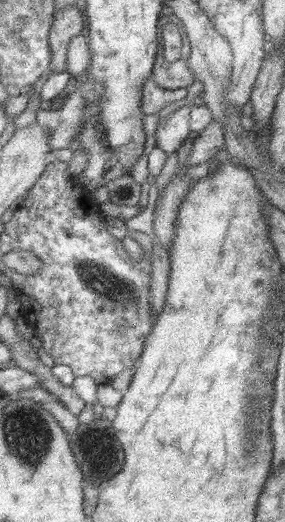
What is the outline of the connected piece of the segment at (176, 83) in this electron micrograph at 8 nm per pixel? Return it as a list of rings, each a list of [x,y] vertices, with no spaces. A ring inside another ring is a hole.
[[[180,25],[180,31],[184,31],[184,47],[182,49],[182,59],[175,62],[168,61],[164,55],[164,46],[162,47],[162,56],[159,56],[157,67],[153,78],[160,87],[169,90],[179,90],[184,87],[190,87],[195,81],[193,71],[191,70],[189,59],[193,52],[193,45],[190,41],[186,25]]]

